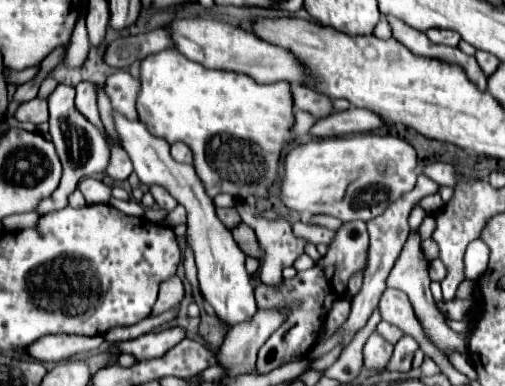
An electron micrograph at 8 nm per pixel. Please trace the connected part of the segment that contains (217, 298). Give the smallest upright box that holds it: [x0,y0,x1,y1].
[114,112,256,336]

